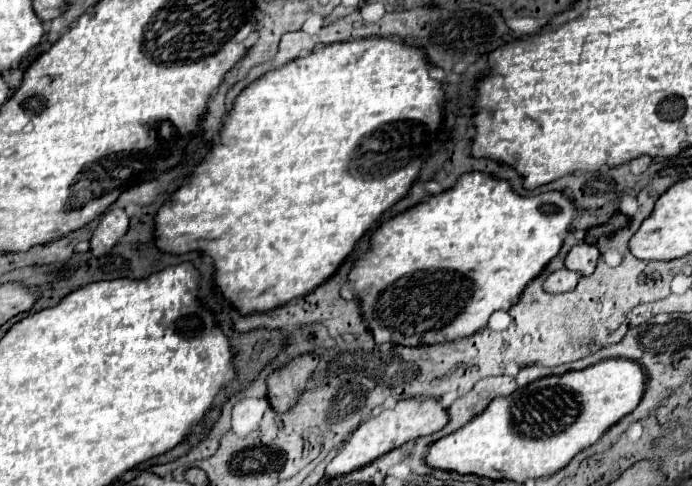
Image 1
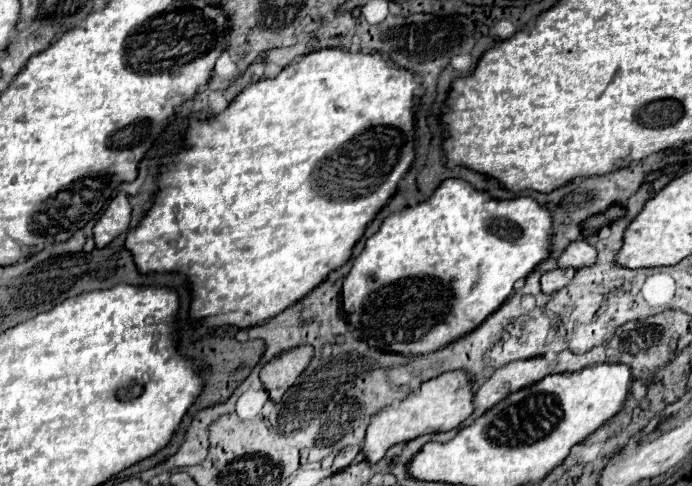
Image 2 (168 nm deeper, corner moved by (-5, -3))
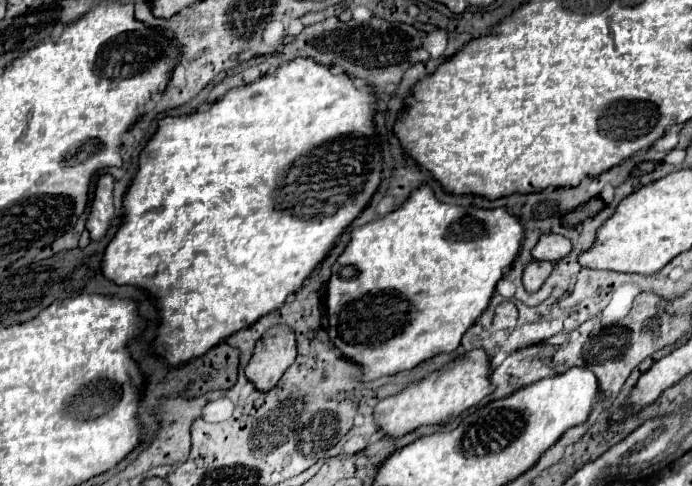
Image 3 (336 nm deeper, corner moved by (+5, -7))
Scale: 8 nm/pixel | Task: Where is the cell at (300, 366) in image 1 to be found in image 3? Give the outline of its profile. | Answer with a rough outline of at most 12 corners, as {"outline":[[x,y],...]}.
{"outline":[[278,324],[256,344],[246,378],[270,392],[296,360],[294,332]]}

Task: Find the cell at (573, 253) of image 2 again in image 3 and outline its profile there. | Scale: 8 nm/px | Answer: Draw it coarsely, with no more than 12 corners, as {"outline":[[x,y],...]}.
{"outline":[[544,234],[534,246],[536,260],[558,262],[572,252],[568,238]]}

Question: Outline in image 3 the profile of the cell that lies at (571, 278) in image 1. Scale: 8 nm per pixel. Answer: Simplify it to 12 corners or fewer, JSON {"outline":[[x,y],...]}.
{"outline":[[532,260],[524,268],[526,292],[538,292],[554,270],[552,262]]}

